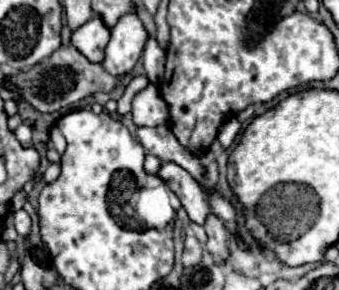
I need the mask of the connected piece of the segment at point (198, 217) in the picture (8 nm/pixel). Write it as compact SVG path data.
M164 163L160 169L160 179L164 179L168 183L168 187L176 193L176 197L180 199L182 207L186 209L190 221L204 225L210 209L204 199L204 191L196 183L196 179L188 171L178 167L176 163Z

